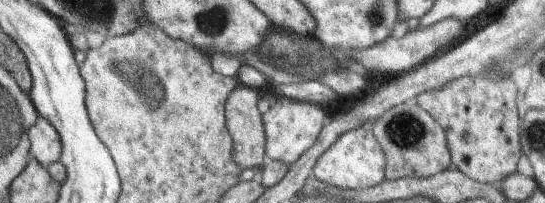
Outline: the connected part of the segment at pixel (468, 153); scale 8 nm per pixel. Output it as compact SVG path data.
M462 76L449 81L444 87L419 93L418 105L440 126L451 157L451 165L466 177L480 182L499 185L505 177L523 168L519 146L520 119L516 113L516 85L510 78L492 81L481 76Z

